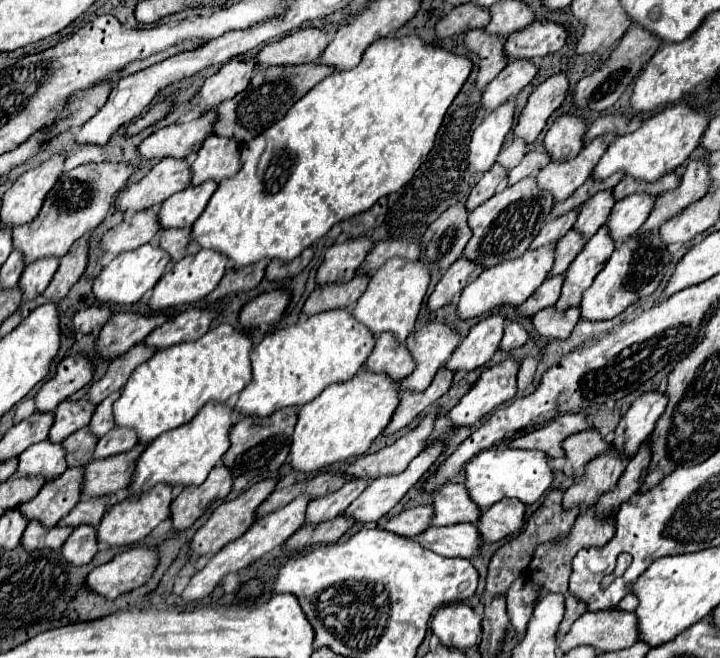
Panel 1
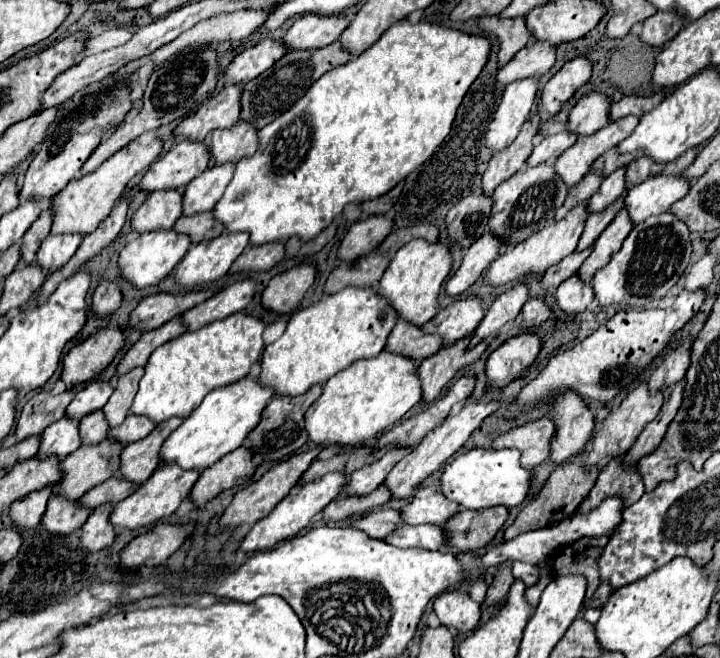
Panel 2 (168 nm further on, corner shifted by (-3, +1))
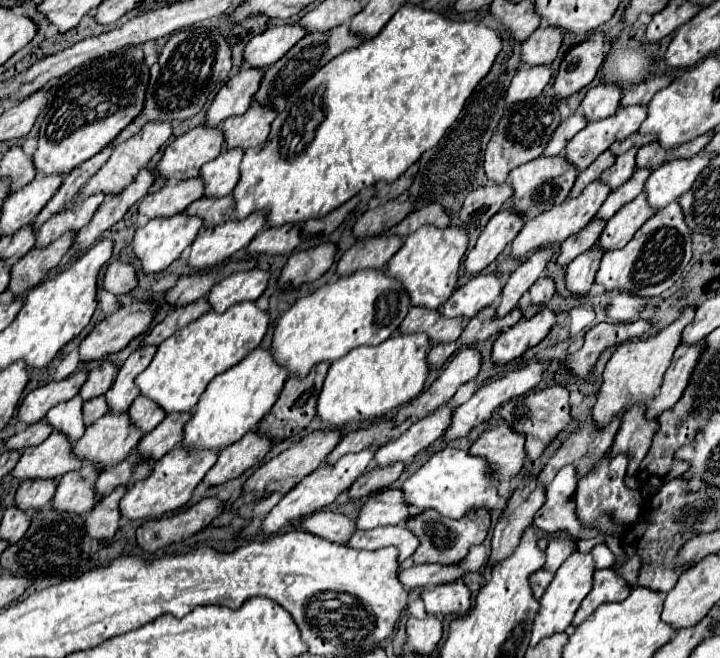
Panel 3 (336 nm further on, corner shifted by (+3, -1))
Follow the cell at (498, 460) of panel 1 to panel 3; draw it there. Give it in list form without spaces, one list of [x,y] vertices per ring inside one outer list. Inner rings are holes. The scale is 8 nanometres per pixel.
[[[444,447],[436,451],[414,475],[410,475],[398,489],[404,495],[404,503],[412,509],[436,509],[446,517],[460,519],[470,509],[498,509],[506,507],[506,501],[498,495],[496,483],[490,477],[490,467],[482,457],[474,457],[466,451]]]

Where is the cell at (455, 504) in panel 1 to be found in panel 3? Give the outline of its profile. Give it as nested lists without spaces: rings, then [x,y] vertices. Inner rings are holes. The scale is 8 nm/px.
[[[386,487],[376,495],[366,497],[356,517],[358,529],[374,529],[380,525],[404,525],[410,513],[402,499],[402,491]]]

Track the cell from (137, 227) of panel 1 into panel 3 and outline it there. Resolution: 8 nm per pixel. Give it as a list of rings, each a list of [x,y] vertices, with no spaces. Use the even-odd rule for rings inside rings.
[[[202,177],[168,181],[168,185],[164,185],[158,193],[148,193],[142,199],[138,211],[148,219],[172,217],[176,213],[182,213],[190,203],[194,203],[202,195],[204,195]]]

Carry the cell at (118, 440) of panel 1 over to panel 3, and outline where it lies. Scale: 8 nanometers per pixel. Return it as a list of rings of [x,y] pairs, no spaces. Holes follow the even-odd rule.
[[[140,395],[130,405],[128,415],[134,421],[134,425],[142,429],[142,433],[150,433],[156,425],[162,423],[162,419],[166,417],[166,411],[162,411],[162,407],[158,407],[156,403],[150,403],[150,399]]]

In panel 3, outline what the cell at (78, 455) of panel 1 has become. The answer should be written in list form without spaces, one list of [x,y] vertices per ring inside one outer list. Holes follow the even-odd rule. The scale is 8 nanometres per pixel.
[[[104,395],[94,397],[84,403],[84,423],[86,425],[92,425],[96,419],[100,419],[106,413],[108,413],[108,403],[106,403]]]

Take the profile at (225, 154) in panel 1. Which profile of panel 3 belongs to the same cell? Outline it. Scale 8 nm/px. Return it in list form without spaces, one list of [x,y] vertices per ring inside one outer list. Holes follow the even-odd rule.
[[[252,103],[252,107],[238,117],[230,117],[222,123],[222,131],[226,135],[224,147],[258,147],[268,139],[270,123],[274,121],[276,111],[270,107],[260,107],[260,103]]]

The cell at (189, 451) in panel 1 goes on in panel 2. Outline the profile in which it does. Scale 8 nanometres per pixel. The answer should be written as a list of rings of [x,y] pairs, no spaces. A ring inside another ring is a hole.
[[[244,377],[238,383],[208,393],[200,407],[196,409],[196,413],[184,419],[184,423],[176,431],[172,431],[170,437],[164,441],[160,449],[160,459],[164,463],[176,463],[182,469],[202,471],[212,467],[220,457],[238,449],[244,443],[252,425],[260,421],[260,413],[264,405],[268,405],[272,395],[274,395],[272,389],[258,385],[258,381],[252,377]]]

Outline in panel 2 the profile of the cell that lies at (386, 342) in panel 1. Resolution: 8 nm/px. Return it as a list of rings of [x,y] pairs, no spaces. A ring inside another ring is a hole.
[[[398,321],[392,329],[392,333],[388,335],[384,351],[404,355],[404,357],[420,363],[420,361],[428,359],[430,355],[434,355],[440,347],[442,345],[440,345],[438,335],[428,335],[422,329],[410,325],[406,321]]]

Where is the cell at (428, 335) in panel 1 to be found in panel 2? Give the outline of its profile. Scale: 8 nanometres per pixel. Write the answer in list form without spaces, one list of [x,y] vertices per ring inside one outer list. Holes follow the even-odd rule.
[[[468,297],[448,305],[422,327],[424,333],[440,335],[442,347],[448,347],[450,343],[456,343],[458,339],[470,335],[476,329],[476,325],[482,321],[482,317],[484,317],[484,309],[480,301],[476,297]]]

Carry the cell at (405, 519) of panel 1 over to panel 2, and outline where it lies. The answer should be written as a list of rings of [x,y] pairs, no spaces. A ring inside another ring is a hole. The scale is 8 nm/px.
[[[398,509],[372,511],[354,523],[354,527],[364,529],[370,537],[376,537],[376,539],[388,537],[388,533],[394,533],[402,525],[406,525],[406,521]]]

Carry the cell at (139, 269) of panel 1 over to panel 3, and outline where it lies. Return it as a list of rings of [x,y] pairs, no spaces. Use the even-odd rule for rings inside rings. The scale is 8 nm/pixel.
[[[184,213],[166,217],[166,219],[150,219],[144,227],[140,227],[134,235],[132,247],[144,267],[144,273],[158,273],[158,271],[164,271],[168,265],[172,265],[180,257],[180,253],[196,239],[200,227],[202,227],[202,219],[188,217]]]

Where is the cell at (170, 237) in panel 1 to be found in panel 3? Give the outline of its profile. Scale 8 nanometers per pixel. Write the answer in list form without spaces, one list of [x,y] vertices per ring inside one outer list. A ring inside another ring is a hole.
[[[226,195],[222,199],[200,197],[190,207],[186,207],[184,213],[186,215],[198,215],[204,219],[206,227],[214,227],[214,225],[220,225],[226,219],[234,217],[234,197],[232,195]]]

